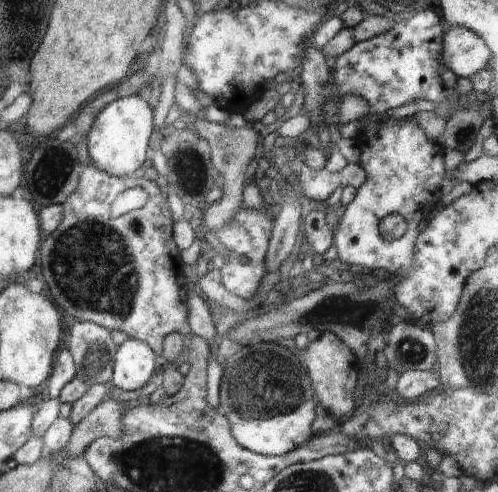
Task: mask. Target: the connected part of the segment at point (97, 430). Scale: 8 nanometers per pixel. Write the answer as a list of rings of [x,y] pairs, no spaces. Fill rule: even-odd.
[[[102,400],[80,423],[74,426],[69,439],[68,454],[76,457],[86,452],[88,445],[98,437],[119,439],[122,435],[122,415],[125,414],[126,402]]]

